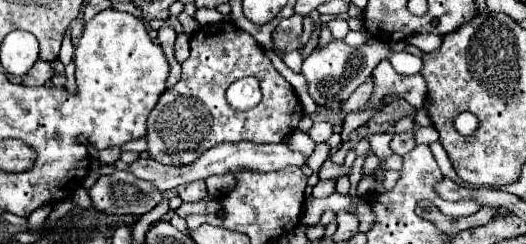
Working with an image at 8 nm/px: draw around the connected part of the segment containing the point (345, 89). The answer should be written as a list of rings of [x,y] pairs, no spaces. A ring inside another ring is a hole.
[[[374,38],[372,44],[364,44],[364,46],[348,46],[344,40],[330,40],[326,46],[318,46],[312,50],[310,56],[306,56],[304,66],[302,66],[302,74],[308,80],[308,92],[314,98],[314,102],[318,106],[324,106],[326,102],[346,102],[348,96],[372,74],[372,70],[378,66],[380,60],[384,60],[388,56],[390,48],[386,42]]]

